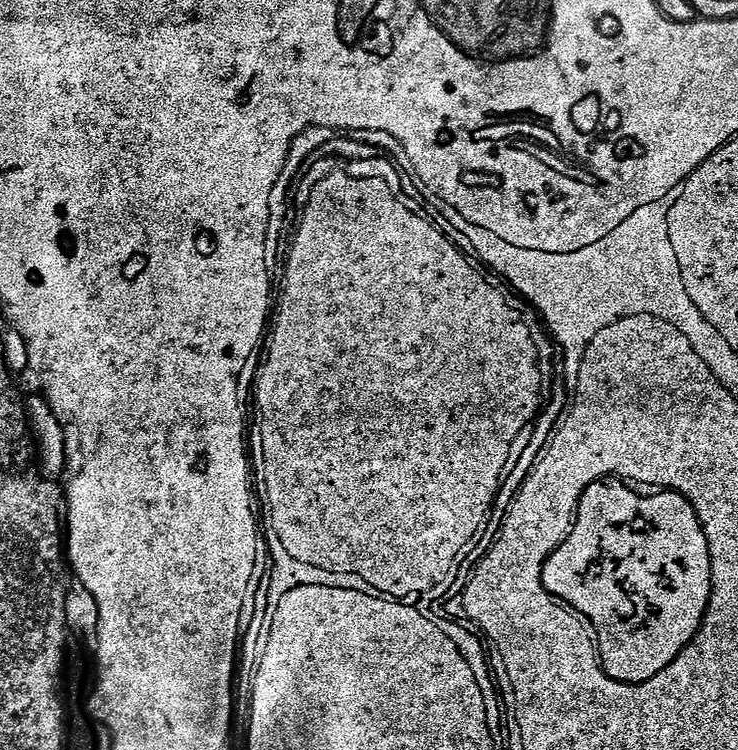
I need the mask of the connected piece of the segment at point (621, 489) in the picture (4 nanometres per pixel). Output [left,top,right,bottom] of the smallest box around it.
[544,478,712,684]

